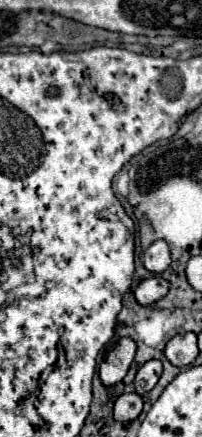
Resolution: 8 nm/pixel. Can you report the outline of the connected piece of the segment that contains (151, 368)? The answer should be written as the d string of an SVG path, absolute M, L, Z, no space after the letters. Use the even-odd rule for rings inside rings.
M152 359L148 363L144 363L138 373L136 373L136 379L134 379L134 387L136 387L136 393L138 395L146 395L160 379L162 375L162 363L158 359Z

